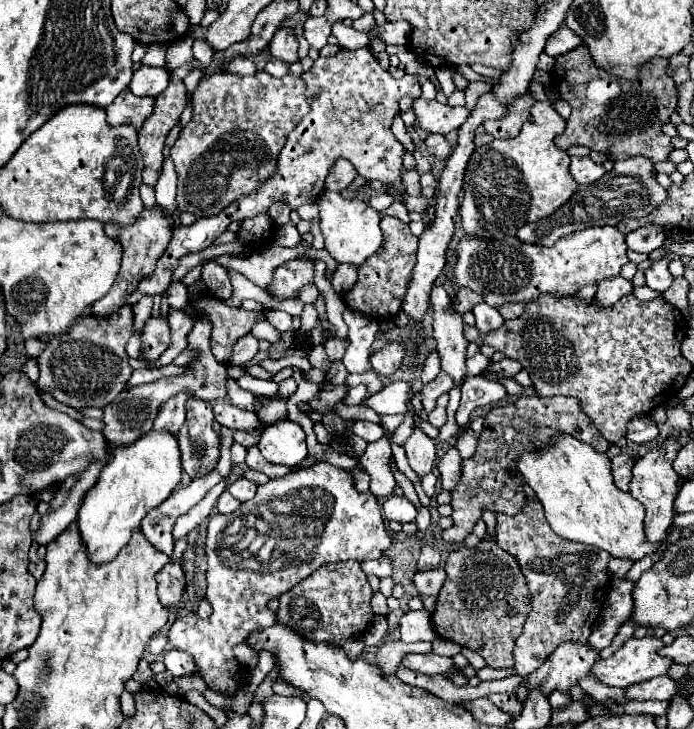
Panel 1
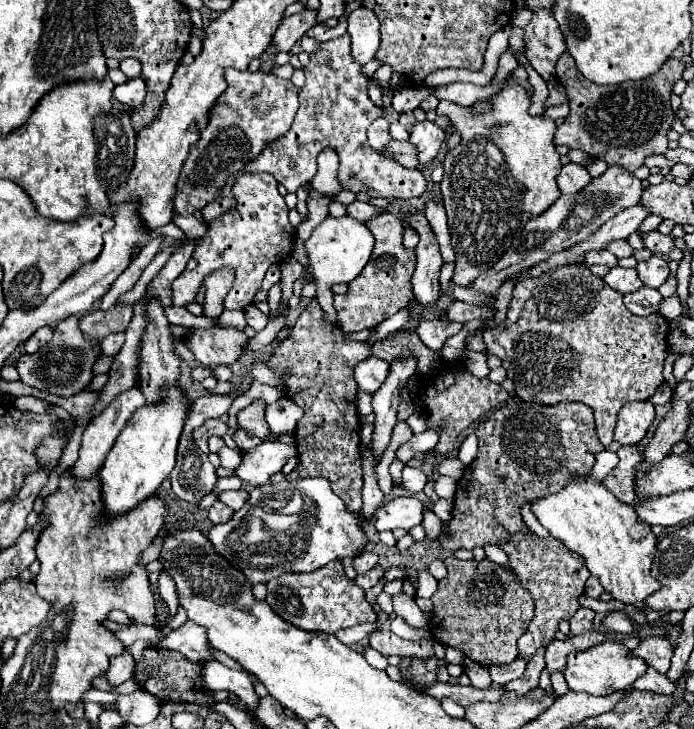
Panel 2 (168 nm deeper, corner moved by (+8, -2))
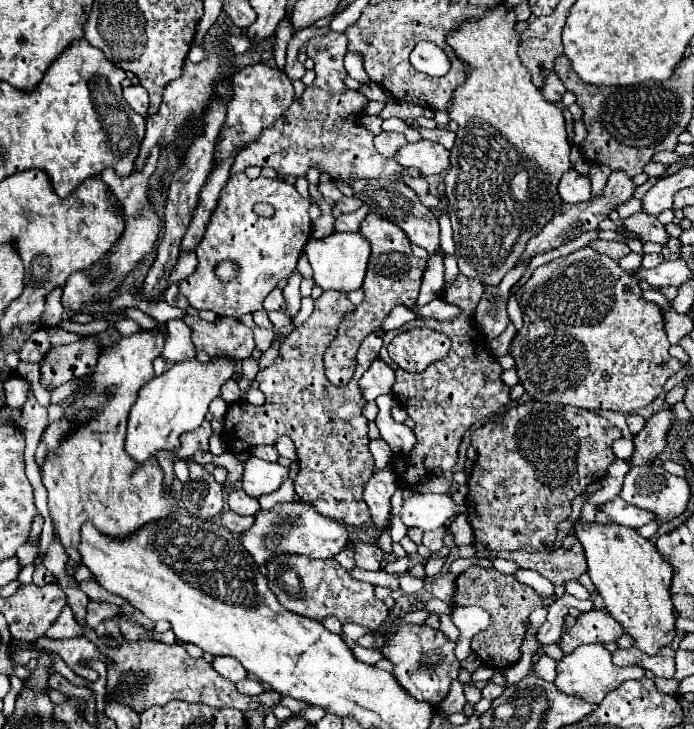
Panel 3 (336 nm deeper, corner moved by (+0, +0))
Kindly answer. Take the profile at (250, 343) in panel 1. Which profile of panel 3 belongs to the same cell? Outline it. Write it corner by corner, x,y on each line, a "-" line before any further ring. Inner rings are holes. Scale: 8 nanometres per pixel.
294,272
294,274
288,278
286,288
282,290
284,296
286,296
286,304
288,304
286,314
288,314
290,318
294,318
294,316
298,314
298,310
300,310
300,282
302,282
300,272

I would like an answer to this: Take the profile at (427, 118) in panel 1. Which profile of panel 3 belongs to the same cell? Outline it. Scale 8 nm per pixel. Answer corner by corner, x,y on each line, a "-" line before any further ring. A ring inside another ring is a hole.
420,140
416,144
402,146
402,150
398,150
394,160
400,166
420,170
420,176
426,178
426,176
446,172
450,166
448,156
450,156
450,152
442,144
430,142
430,140

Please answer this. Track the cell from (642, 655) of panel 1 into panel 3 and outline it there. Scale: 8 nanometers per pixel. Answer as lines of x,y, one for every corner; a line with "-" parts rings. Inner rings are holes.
586,644
580,646
578,650
570,652
568,656
564,656
558,662
558,676
554,680
554,684
558,686
558,690
562,690
564,694
572,694
578,696
590,704
600,704
602,698
618,688
624,680
636,680
642,678
644,670
638,670
638,666
630,666
630,668
618,668
612,664
612,656
606,652
604,644

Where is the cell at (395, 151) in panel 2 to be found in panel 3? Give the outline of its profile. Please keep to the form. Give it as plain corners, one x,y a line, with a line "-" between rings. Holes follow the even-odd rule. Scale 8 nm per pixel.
380,132
376,138
374,138
374,146
376,150
386,156
386,158
394,158
396,150
402,148
406,144
406,138
402,132

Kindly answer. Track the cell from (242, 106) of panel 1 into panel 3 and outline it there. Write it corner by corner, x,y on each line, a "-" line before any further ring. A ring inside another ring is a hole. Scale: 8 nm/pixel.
264,62
246,66
240,72
236,72
232,78
232,86
234,86
234,98
228,102
228,116
216,144
214,162
220,162
220,158
228,158
240,152
246,142
258,138
262,128
272,126
294,100
294,88
290,78
282,70
270,68

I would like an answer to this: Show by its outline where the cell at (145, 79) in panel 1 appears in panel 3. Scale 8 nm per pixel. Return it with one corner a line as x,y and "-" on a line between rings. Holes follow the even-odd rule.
128,86
124,88
124,98
130,104
130,108
136,110
136,114
142,114
146,118
148,112
148,94
142,86

